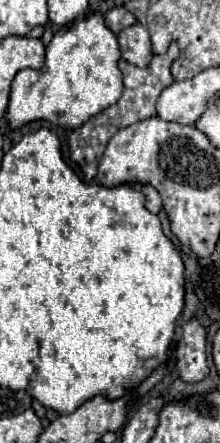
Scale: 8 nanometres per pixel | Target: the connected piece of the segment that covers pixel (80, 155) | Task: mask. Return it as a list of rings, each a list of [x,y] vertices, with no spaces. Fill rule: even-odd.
[[[173,42],[173,44],[169,44],[169,48],[167,48],[165,54],[153,56],[147,68],[137,68],[137,66],[127,64],[127,62],[119,64],[119,68],[123,72],[123,84],[125,84],[125,90],[123,90],[119,102],[115,102],[113,106],[109,106],[107,110],[103,110],[99,116],[95,116],[89,122],[85,122],[81,128],[73,130],[71,136],[69,136],[69,158],[79,164],[81,172],[83,172],[83,178],[87,182],[91,182],[97,176],[97,166],[99,166],[99,160],[103,156],[103,150],[105,150],[109,138],[115,132],[119,132],[121,128],[125,128],[129,124],[135,124],[137,120],[145,120],[145,118],[151,118],[151,116],[157,114],[155,112],[155,100],[159,98],[159,94],[163,92],[163,88],[167,88],[167,86],[173,84],[169,68],[171,68],[171,64],[173,64],[173,60],[177,56],[179,56],[179,48]]]

